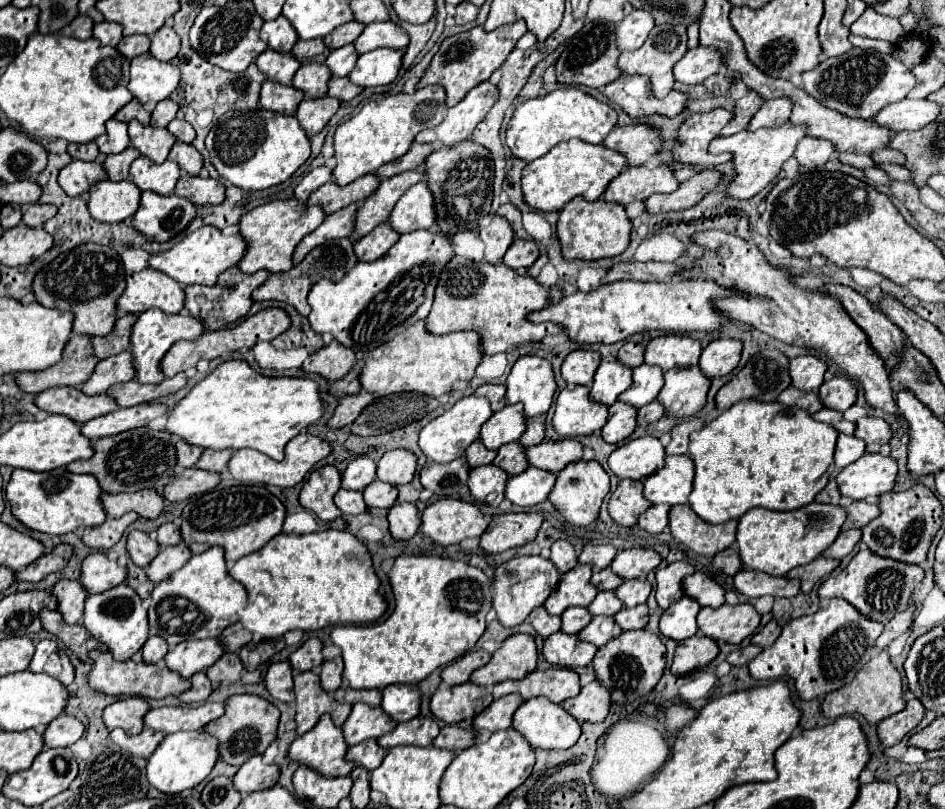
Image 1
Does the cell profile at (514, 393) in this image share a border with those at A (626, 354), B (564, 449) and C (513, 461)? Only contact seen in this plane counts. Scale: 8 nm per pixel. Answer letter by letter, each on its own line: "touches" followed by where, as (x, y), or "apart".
A: apart
B: apart
C: apart

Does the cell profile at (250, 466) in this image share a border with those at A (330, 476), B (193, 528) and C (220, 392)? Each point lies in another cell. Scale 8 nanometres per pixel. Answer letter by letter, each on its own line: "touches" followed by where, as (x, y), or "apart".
A: touches (307, 476)
B: touches (250, 482)
C: touches (268, 455)

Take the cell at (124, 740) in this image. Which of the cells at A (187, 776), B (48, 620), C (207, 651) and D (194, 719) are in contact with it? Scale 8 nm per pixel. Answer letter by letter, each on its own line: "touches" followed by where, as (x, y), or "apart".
A: touches (157, 747)
B: apart
C: apart
D: touches (156, 730)

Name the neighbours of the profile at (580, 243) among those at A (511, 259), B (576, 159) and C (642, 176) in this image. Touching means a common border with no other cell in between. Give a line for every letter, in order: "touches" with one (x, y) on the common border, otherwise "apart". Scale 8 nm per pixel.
A: apart
B: touches (581, 197)
C: touches (612, 201)

